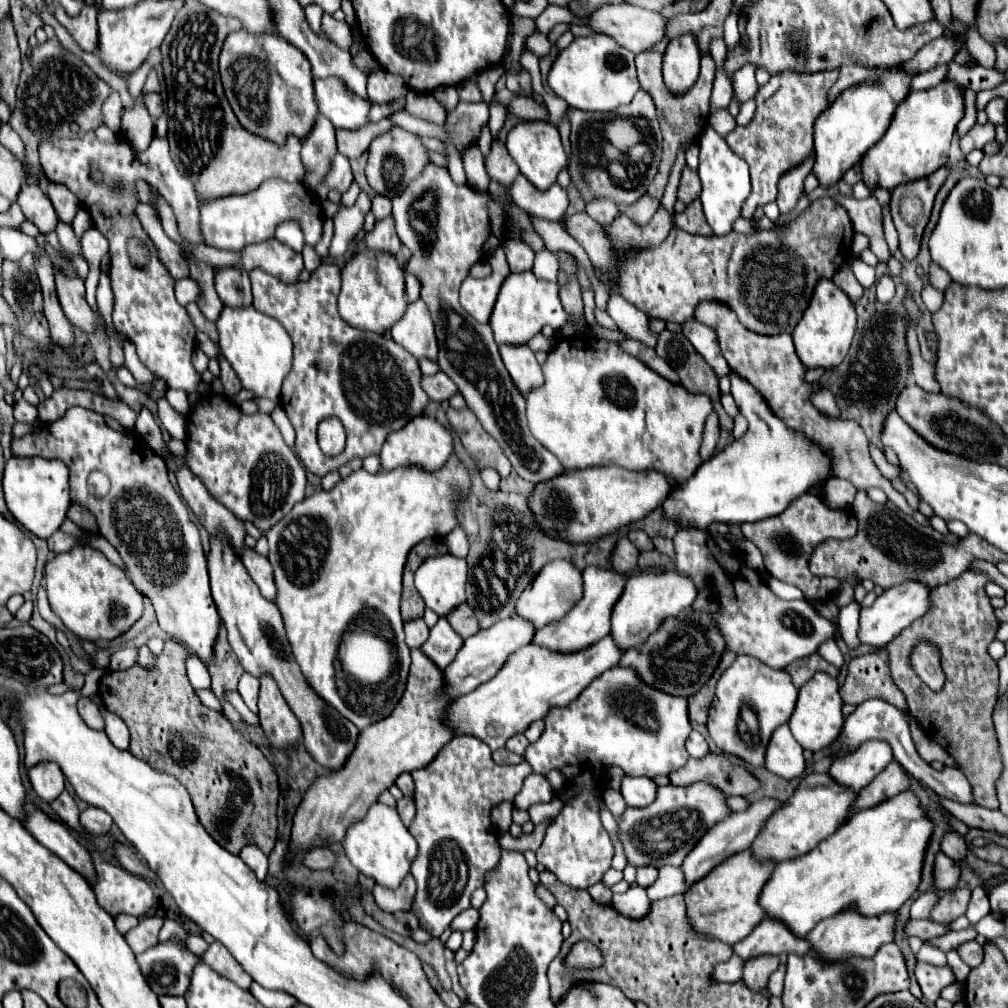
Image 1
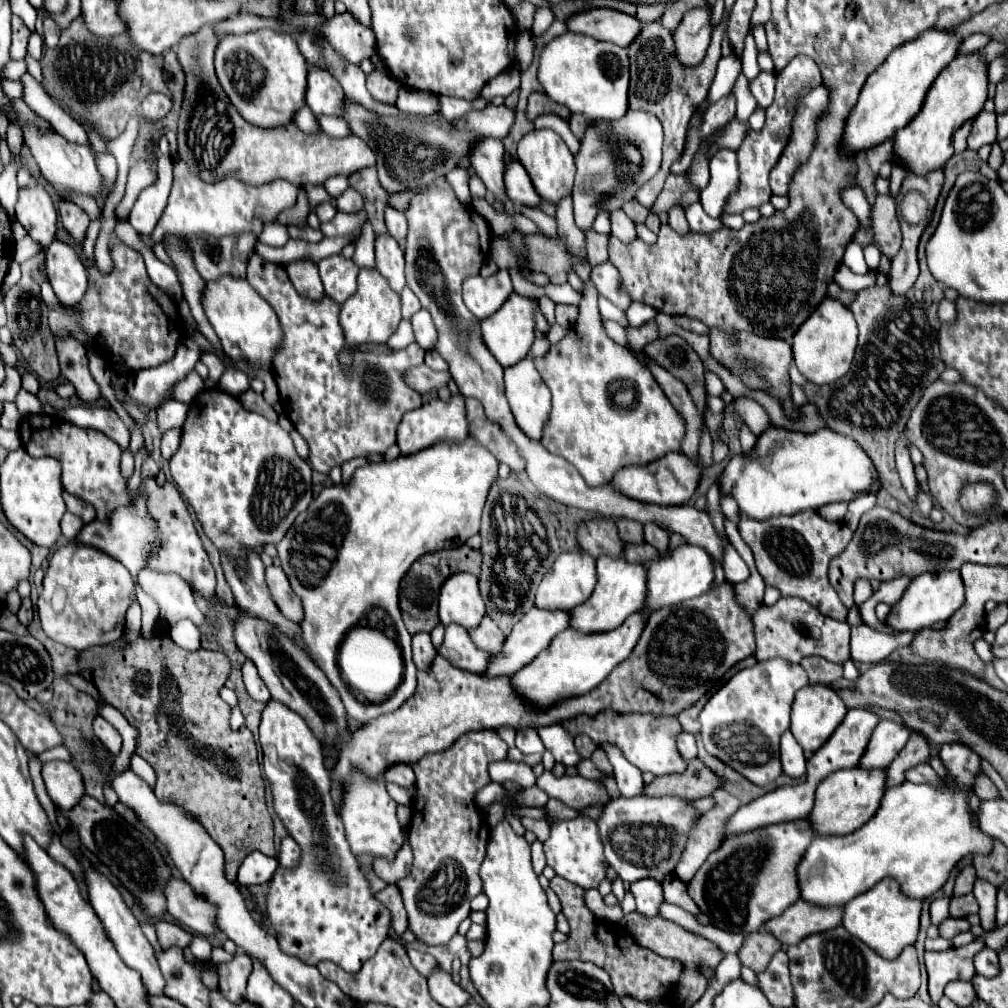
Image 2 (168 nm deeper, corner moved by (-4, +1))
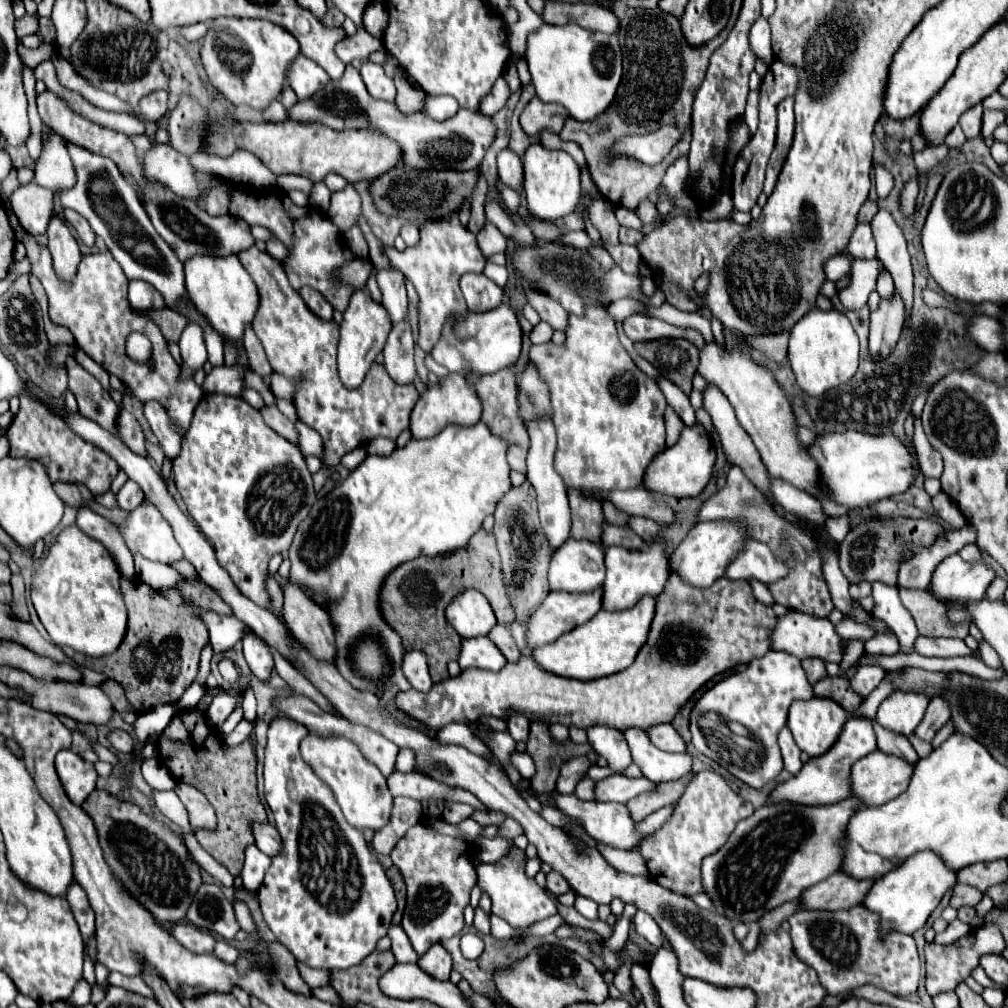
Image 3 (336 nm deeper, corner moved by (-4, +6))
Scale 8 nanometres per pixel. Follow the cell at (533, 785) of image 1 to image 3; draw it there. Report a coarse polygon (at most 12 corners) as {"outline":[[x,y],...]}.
{"outline":[[612,776],[596,782],[600,802],[626,804],[652,790],[646,778]]}

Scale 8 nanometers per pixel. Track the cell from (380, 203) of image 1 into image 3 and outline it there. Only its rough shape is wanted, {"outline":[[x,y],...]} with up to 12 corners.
{"outline":[[414,224],[402,226],[400,236],[408,246],[418,242]]}

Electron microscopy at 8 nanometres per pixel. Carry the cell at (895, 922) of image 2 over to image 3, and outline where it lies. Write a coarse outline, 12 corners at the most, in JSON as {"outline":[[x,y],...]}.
{"outline":[[926,850],[876,880],[862,906],[880,936],[914,934],[956,884]]}

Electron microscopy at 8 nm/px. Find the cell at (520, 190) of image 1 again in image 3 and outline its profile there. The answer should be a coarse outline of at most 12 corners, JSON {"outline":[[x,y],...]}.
{"outline":[[506,148],[498,154],[498,176],[522,190],[522,160]]}

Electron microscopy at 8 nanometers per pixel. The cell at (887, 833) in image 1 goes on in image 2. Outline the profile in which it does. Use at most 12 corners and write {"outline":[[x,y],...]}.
{"outline":[[940,747],[942,785],[890,787],[848,835],[816,837],[802,899],[846,905],[884,877],[930,897],[994,839],[970,815],[984,773]]}

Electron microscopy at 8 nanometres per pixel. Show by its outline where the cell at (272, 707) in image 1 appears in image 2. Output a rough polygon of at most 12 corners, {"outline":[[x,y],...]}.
{"outline":[[268,701],[274,811],[302,849],[268,883],[278,945],[358,973],[392,915],[330,795],[322,743]]}

